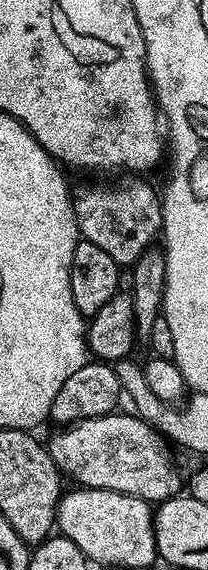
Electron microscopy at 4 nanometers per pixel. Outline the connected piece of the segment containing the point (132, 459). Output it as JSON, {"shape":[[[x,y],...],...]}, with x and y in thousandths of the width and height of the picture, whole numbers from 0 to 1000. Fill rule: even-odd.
{"shape":[[[563,721],[514,725],[500,732],[457,732],[375,739],[356,746],[293,751],[226,775],[260,812],[313,839],[351,837],[370,853],[413,858],[524,858],[606,868],[644,868],[716,882],[808,879],[851,870],[875,858],[875,837],[846,832],[846,816],[827,811],[813,775],[755,760],[683,730],[649,732],[635,725]]]}

